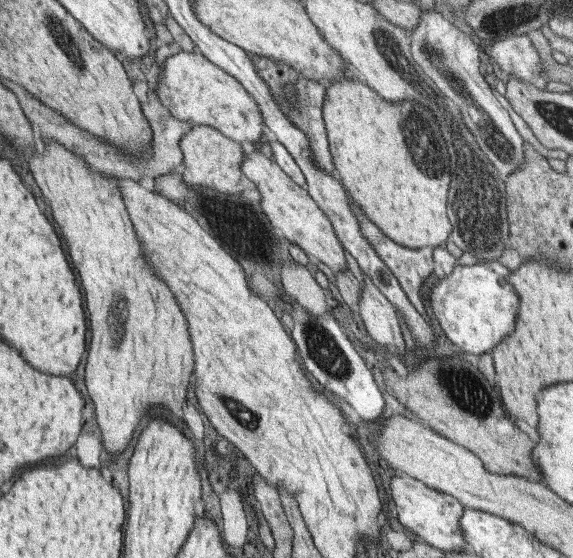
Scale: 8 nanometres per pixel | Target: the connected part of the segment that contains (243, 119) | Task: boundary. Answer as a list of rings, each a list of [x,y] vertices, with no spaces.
[[[182,50],[167,58],[158,73],[155,89],[160,102],[177,119],[194,125],[209,125],[240,144],[251,146],[262,137],[263,111],[258,111],[254,97],[248,97],[235,76],[222,71],[220,66],[216,67],[204,54]]]

